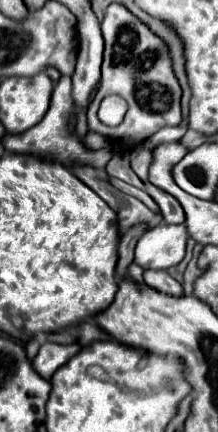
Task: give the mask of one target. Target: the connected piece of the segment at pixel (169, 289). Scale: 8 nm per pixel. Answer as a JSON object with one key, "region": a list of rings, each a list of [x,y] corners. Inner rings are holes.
{"region":[[[144,272],[144,284],[168,296],[182,296],[182,284],[178,284],[168,272]]]}

